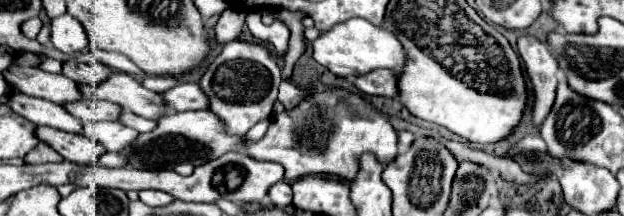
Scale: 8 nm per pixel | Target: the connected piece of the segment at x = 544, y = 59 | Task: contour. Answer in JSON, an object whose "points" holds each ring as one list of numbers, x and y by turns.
{"points":[[519,34,517,36,517,48,525,62,525,70,533,84,535,94,535,106,533,106,533,122,535,126,545,120,547,112,551,110,551,104,555,100,555,88,557,88,557,70,559,64,551,56,549,46,535,38,533,34]]}

